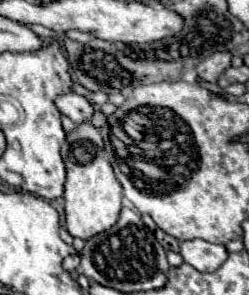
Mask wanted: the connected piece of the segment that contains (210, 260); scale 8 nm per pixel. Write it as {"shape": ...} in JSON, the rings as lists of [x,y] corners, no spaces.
{"shape":[[[193,239],[193,241],[183,241],[181,243],[181,257],[185,263],[199,271],[215,271],[223,265],[227,259],[227,251],[223,245],[215,245],[203,239]]]}

